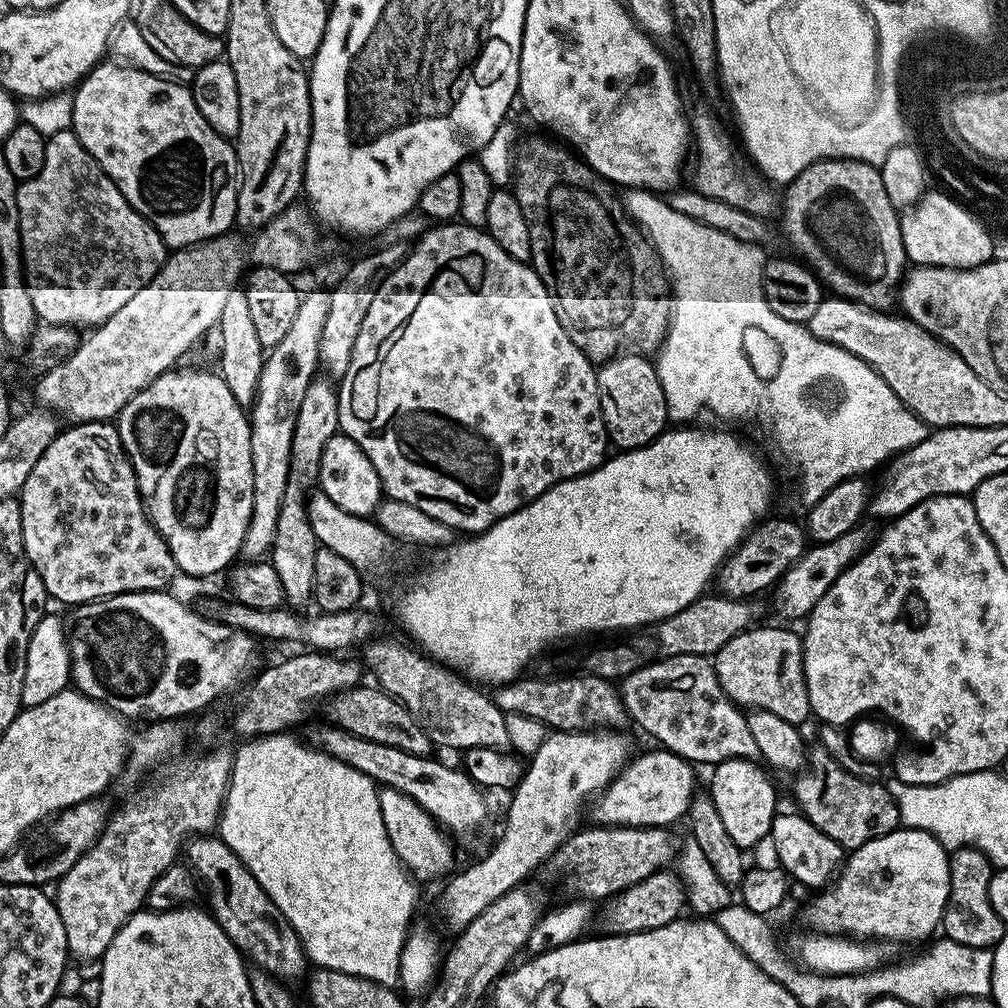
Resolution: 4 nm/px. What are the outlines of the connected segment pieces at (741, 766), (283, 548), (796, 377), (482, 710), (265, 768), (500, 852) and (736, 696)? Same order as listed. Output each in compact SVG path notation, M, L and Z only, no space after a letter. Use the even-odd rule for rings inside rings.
M727 760L715 765L711 772L710 795L730 838L743 850L754 847L759 840L767 841L772 831L772 819L778 814L776 788L767 776L769 773L754 760Z
M317 378L306 386L306 398L298 409L298 422L294 422L294 442L290 450L290 474L286 482L286 494L282 494L282 510L278 510L278 526L274 526L274 538L270 549L270 563L278 570L284 599L292 610L304 610L313 603L314 554L318 541L314 526L308 517L308 487L317 483L322 462L322 450L326 442L340 432L340 398L338 388L331 379Z
M627 189L623 193L622 203L629 219L639 225L646 233L647 239L650 241L670 285L672 314L668 318L668 332L664 335L664 342L654 356L656 373L662 382L662 390L666 394L669 421L692 422L695 421L692 419L699 412L713 412L720 420L741 420L744 424L757 424L764 431L769 446L800 475L800 500L804 503L804 506L816 504L831 488L838 486L838 482L859 477L861 474L868 474L864 472L878 467L880 463L883 465L885 462L891 461L897 454L905 452L907 448L912 448L930 435L929 425L925 424L923 420L919 420L896 397L894 390L890 390L890 386L886 386L884 379L866 362L862 362L862 358L842 350L842 346L834 346L830 342L822 342L818 338L814 338L814 334L806 331L805 325L786 322L786 318L778 318L778 314L774 314L774 310L770 310L770 306L764 297L764 262L766 256L765 253L760 253L763 251L736 250L740 252L728 252L730 238L726 234L711 231L698 222L688 220L686 214L678 214L668 205L665 199L657 198L653 193L645 189ZM822 376L835 381L836 384L840 384L840 389L844 392L844 400L840 403L840 409L837 411L810 414L807 404L802 401L802 393L804 388L814 386L815 380L819 380Z
M370 639L362 648L363 667L372 671L376 679L373 681L379 687L392 695L399 704L406 706L406 710L410 710L418 726L422 726L422 730L426 730L432 739L433 745L440 747L441 744L444 748L457 750L474 746L507 749L506 714L498 710L491 695L459 673L445 668L423 651L412 648L396 640Z
M292 734L257 736L235 749L232 777L218 836L247 866L297 932L307 959L317 968L344 971L376 983L395 985L400 978L400 955L413 923L416 884L401 864L382 822L380 788L372 786L369 800L360 797L362 777L354 766L338 762Z
M577 730L574 732L553 731L548 734L536 753L527 761L524 777L520 779L514 791L511 793L512 801L508 804L508 817L504 820L504 829L496 840L496 845L485 854L484 860L469 866L465 872L460 872L444 888L440 896L440 916L453 930L465 928L490 902L498 902L502 894L506 894L511 888L519 888L524 880L536 867L543 865L548 857L553 856L560 849L562 842L577 831L581 823L580 811L585 811L586 805L605 788L612 783L614 777L619 774L621 768L628 763L628 740L616 730Z
M753 626L747 632L740 632L732 639L731 647L745 652L744 661L737 668L720 668L718 675L724 685L724 693L736 703L768 706L770 711L784 720L801 722L809 719L808 691L804 685L804 658L801 652L802 640L799 635L787 632L784 628L760 628ZM788 647L788 664L784 660L776 660L776 656L768 648ZM751 684L764 684L760 689L748 688Z

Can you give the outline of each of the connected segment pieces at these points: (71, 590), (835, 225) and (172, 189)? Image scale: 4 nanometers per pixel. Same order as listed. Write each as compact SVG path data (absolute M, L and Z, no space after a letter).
M92 420L88 424L73 423L68 429L57 431L56 437L46 446L42 458L34 462L34 470L30 470L30 478L22 486L18 493L20 509L22 510L22 542L26 550L26 558L34 566L38 578L46 586L49 597L53 601L61 600L64 604L79 606L87 604L89 600L99 600L105 596L117 596L123 592L155 592L169 587L168 583L172 580L172 575L177 575L178 569L174 558L162 534L153 526L152 519L148 516L143 500L140 499L140 491L136 485L136 475L132 469L132 463L128 461L127 454L120 441L120 432L115 423L103 420Z
M819 160L782 192L782 216L784 212L784 236L795 255L820 277L823 287L835 295L845 296L868 308L891 309L898 296L898 285L906 275L906 257L900 230L898 210L886 194L880 168L865 160Z
M101 62L97 64L79 84L75 85L74 95L72 96L71 131L75 132L84 149L99 162L100 169L116 183L118 190L122 190L126 202L130 202L130 206L134 206L134 210L138 210L138 214L145 216L160 231L160 236L169 249L191 248L194 244L203 244L206 240L214 240L218 236L225 235L236 223L240 164L236 161L236 150L233 141L227 136L218 135L214 126L210 126L210 122L206 122L206 118L202 118L202 110L198 110L198 106L194 102L191 87L184 85L183 88L182 85L175 84L177 82L175 79L155 76L141 68L134 68L130 64L123 62L108 63Z

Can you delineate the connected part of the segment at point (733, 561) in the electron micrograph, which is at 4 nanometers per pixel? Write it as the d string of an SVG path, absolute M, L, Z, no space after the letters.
M764 518L749 531L744 540L732 551L718 573L719 591L733 600L747 600L759 597L779 584L780 579L804 557L806 551L806 528L796 520L772 520Z

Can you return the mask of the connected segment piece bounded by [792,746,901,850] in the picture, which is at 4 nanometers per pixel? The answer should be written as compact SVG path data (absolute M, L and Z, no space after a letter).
M816 746L816 749L809 751L806 756L806 763L799 772L795 773L792 784L792 792L796 795L795 807L801 816L814 825L826 838L834 838L846 850L866 846L874 838L882 838L886 834L895 832L901 827L900 815L896 799L883 783L875 780L863 780L860 776L850 774L837 760L829 757L823 746Z

